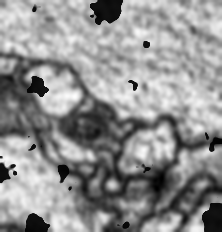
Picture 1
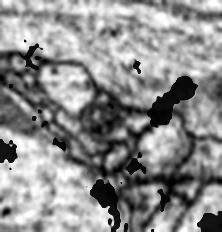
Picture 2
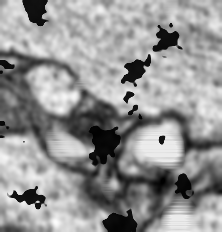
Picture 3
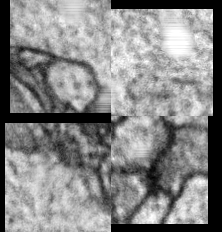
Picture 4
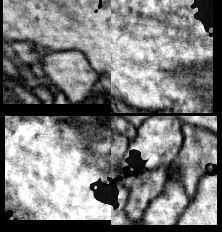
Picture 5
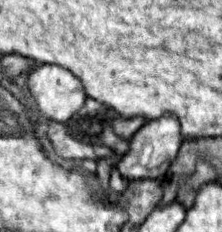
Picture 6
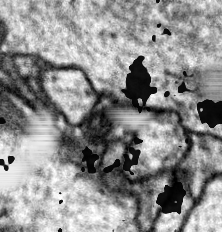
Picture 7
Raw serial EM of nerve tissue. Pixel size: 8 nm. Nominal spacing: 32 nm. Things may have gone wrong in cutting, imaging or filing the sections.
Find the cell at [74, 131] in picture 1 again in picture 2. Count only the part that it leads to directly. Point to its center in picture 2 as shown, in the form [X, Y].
[103, 121]

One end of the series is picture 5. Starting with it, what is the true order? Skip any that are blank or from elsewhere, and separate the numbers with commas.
5, 7, 2, 4, 6, 3, 1

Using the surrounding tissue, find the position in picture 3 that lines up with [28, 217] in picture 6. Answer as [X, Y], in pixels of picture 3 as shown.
[30, 219]

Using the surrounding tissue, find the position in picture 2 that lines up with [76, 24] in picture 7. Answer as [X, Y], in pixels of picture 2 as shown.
[78, 27]

